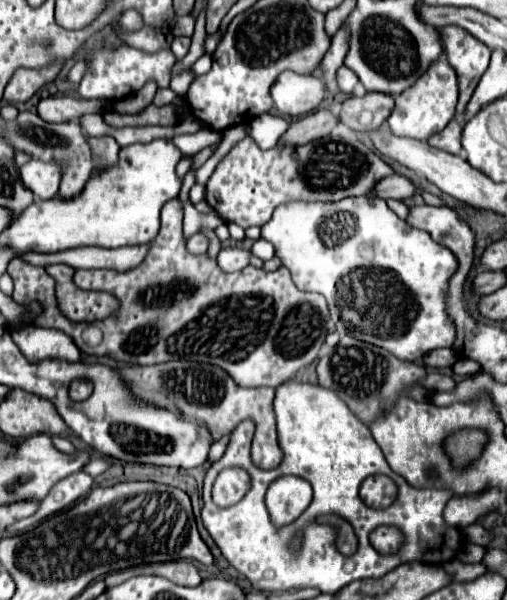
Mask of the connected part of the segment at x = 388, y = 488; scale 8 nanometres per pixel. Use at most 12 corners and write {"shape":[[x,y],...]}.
{"shape":[[387,476],[361,484],[361,498],[371,508],[389,508],[397,484]]}

